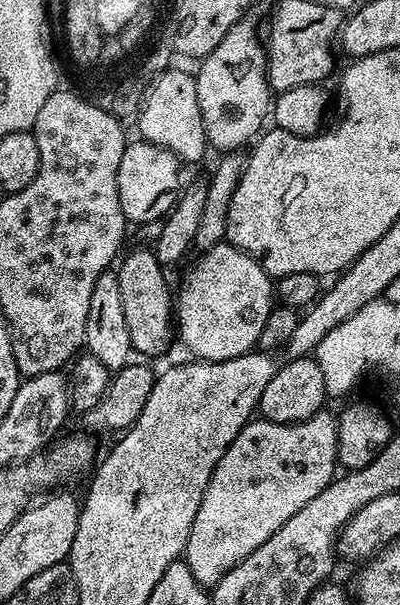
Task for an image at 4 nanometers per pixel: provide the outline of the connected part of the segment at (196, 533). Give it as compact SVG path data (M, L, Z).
M321 412L310 416L301 422L290 424L278 424L267 420L253 420L234 436L230 448L218 460L214 472L210 476L210 484L202 496L202 504L198 504L198 516L194 516L194 524L190 528L190 536L186 540L186 548L182 555L182 561L194 572L194 580L205 588L211 588L230 572L258 544L266 544L294 512L298 512L322 488L332 483L332 479L338 474L338 459L336 457L336 420L335 413Z

